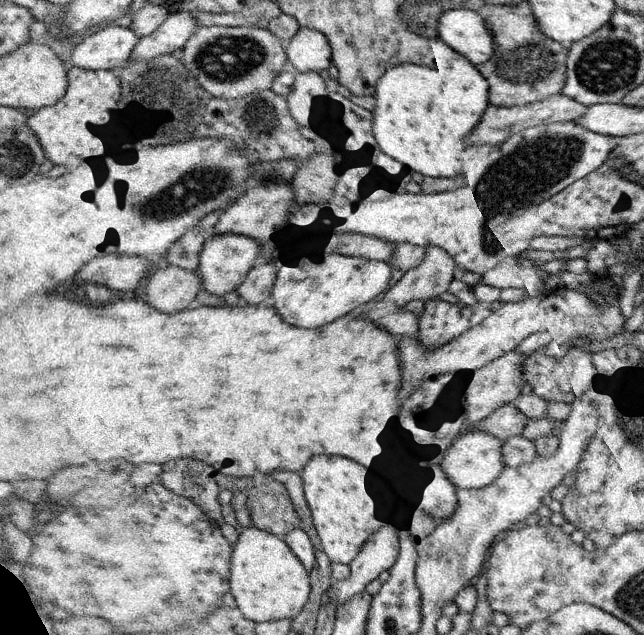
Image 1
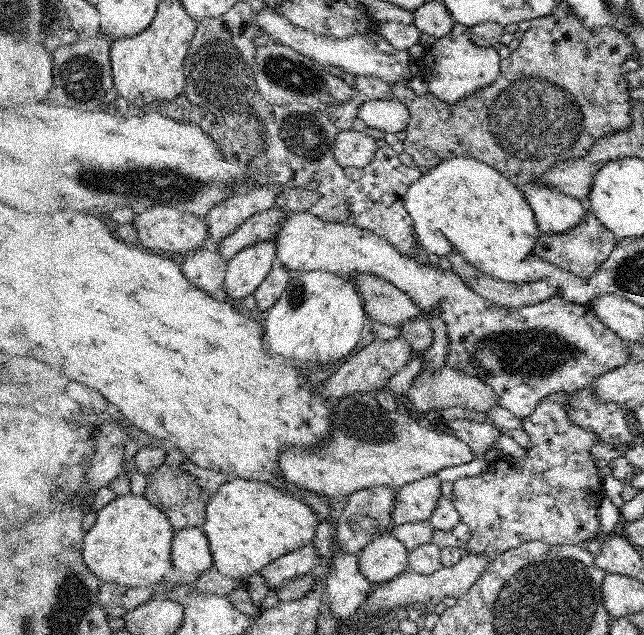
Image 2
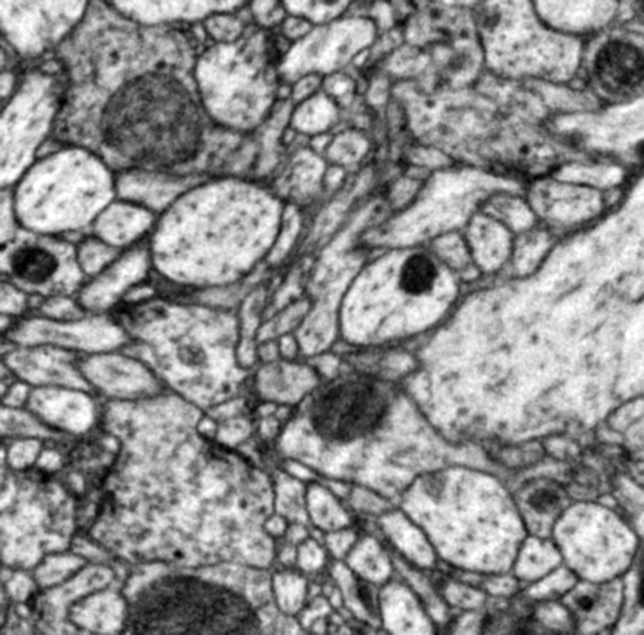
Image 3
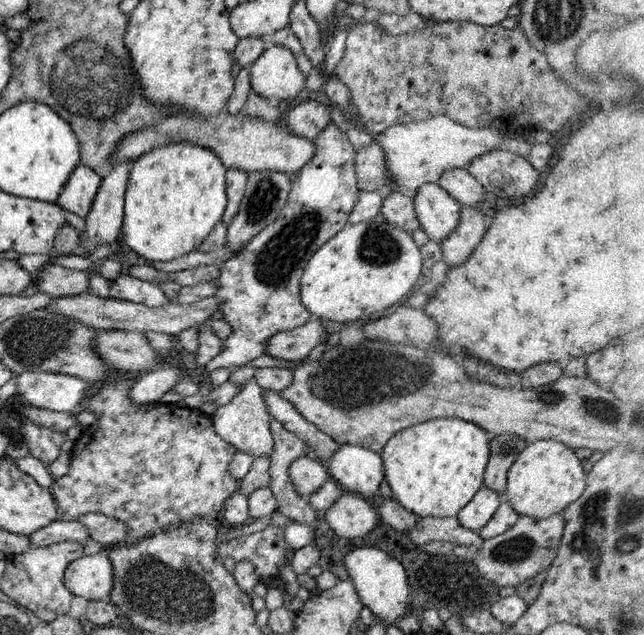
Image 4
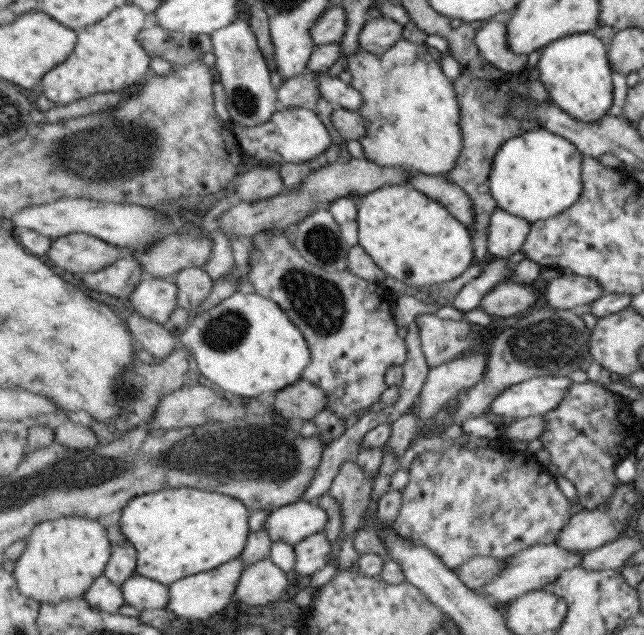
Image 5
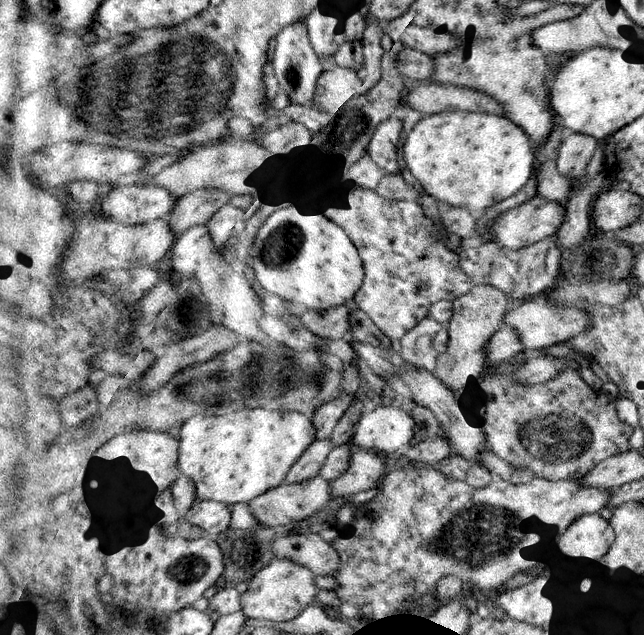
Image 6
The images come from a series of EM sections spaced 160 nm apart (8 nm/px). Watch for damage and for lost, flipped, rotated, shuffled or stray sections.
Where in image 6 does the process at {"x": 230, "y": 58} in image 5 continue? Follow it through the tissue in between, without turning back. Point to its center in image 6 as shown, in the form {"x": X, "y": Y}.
{"x": 297, "y": 65}

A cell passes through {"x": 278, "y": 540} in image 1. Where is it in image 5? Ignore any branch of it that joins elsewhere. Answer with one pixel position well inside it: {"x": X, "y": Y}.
{"x": 64, "y": 558}

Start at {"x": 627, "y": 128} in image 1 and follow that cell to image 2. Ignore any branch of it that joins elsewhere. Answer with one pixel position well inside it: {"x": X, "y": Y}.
{"x": 631, "y": 323}

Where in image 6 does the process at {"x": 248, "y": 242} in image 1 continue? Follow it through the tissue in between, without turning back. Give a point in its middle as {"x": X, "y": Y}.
{"x": 195, "y": 254}

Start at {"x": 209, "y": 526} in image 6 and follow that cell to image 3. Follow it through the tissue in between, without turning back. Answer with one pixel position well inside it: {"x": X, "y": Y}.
{"x": 537, "y": 557}

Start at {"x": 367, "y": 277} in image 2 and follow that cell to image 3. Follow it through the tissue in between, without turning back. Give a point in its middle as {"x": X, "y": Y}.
{"x": 286, "y": 321}

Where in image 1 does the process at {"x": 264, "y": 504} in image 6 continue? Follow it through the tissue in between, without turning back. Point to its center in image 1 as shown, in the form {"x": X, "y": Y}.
{"x": 476, "y": 458}

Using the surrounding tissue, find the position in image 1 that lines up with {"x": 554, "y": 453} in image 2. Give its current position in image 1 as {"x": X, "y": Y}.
{"x": 563, "y": 258}

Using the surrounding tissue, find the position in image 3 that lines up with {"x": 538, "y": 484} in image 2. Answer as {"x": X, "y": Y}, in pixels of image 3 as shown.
{"x": 182, "y": 487}

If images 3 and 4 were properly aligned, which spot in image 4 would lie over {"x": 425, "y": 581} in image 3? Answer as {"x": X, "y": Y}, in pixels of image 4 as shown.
{"x": 381, "y": 531}

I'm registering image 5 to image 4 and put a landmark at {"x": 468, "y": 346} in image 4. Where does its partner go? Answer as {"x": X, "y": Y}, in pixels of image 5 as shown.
{"x": 155, "y": 419}

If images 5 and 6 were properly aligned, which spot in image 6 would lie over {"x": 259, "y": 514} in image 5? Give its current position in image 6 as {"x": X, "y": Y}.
{"x": 323, "y": 429}

